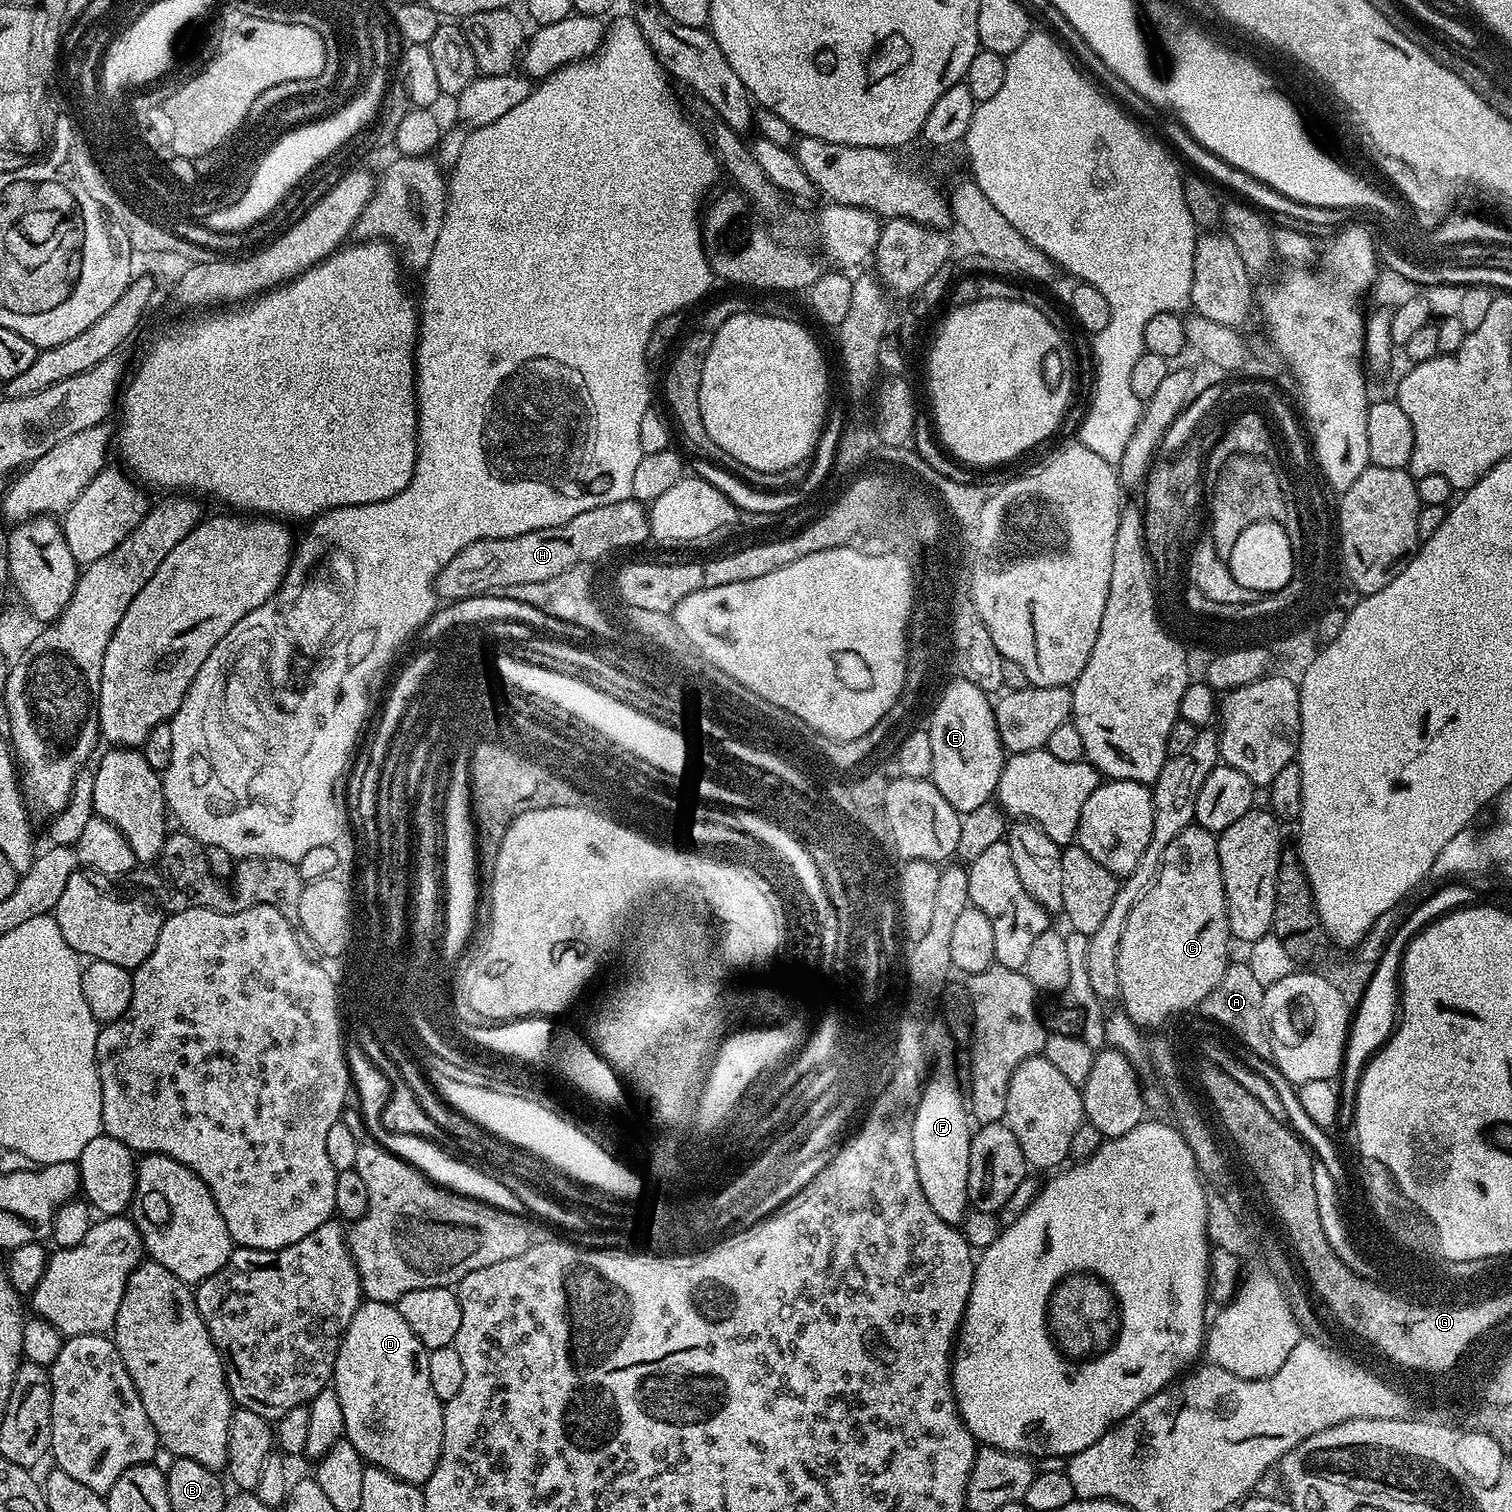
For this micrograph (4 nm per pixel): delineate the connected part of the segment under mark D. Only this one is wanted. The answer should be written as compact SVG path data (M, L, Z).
M365 1299L354 1318L350 1318L350 1326L340 1340L331 1382L338 1394L338 1402L342 1402L345 1437L354 1450L358 1450L360 1457L371 1467L386 1470L399 1480L417 1486L425 1484L430 1474L434 1474L434 1466L438 1466L442 1452L444 1404L430 1382L428 1353L429 1349L418 1342L414 1330L406 1326L406 1318L402 1318L395 1304Z

